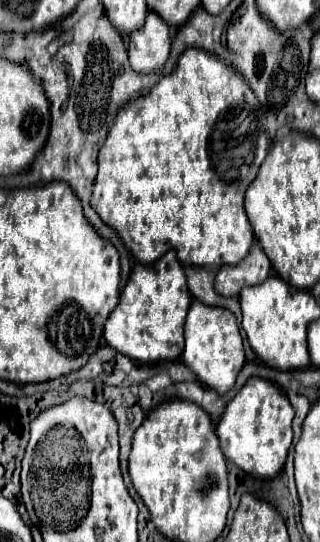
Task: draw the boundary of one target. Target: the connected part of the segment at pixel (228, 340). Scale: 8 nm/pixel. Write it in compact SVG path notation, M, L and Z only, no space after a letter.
M193 301L185 321L183 363L197 375L203 385L215 389L217 393L227 393L235 385L235 377L245 365L245 353L239 327L231 311L199 305L199 301Z

